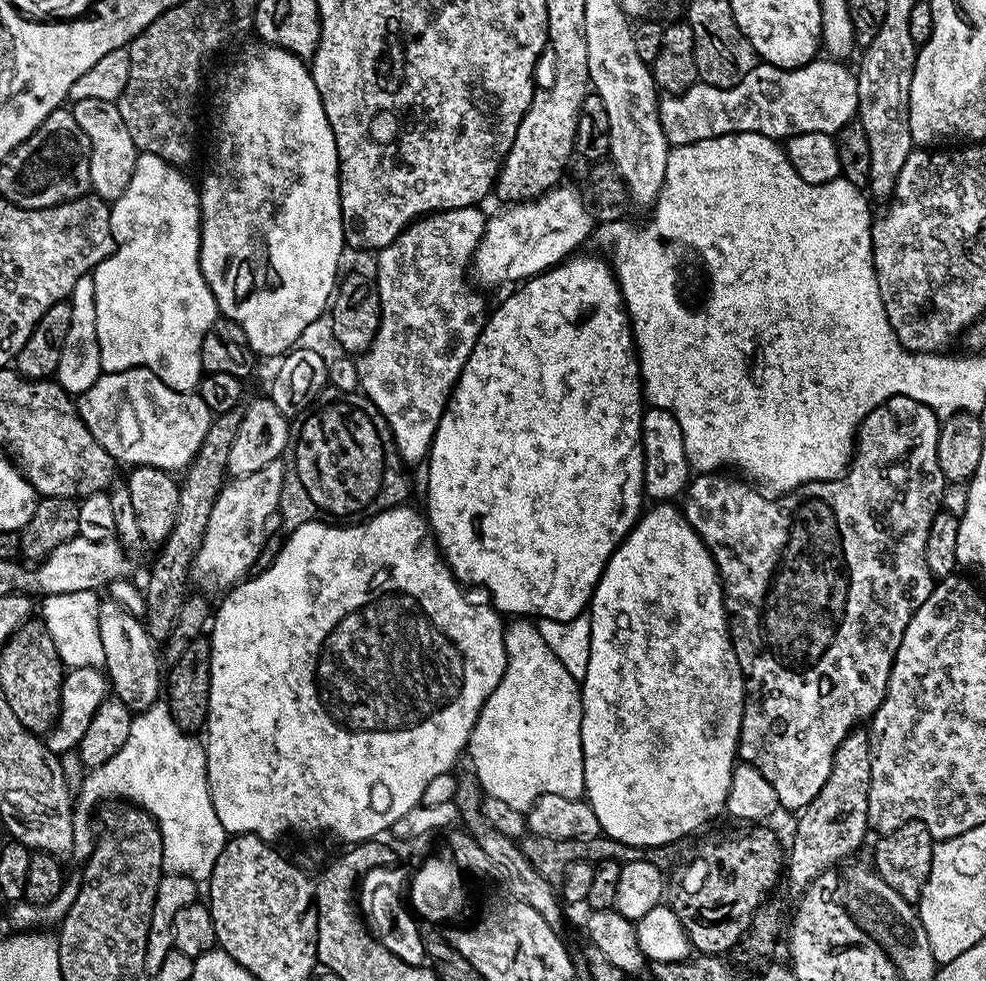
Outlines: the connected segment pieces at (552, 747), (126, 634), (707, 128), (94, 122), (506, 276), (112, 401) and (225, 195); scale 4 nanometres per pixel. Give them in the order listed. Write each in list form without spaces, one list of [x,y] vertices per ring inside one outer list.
[[[509,623],[504,629],[504,646],[508,659],[506,670],[490,698],[486,698],[468,739],[466,756],[472,759],[471,771],[476,783],[484,796],[498,798],[506,802],[506,806],[514,806],[514,810],[523,813],[527,813],[542,794],[562,794],[562,798],[581,799],[584,796],[581,685],[562,666],[562,662],[558,662],[554,650],[546,646],[535,623]]]
[[[108,598],[100,604],[99,634],[102,637],[104,668],[115,697],[134,714],[152,708],[162,694],[162,664],[147,625],[122,605]]]
[[[817,58],[808,64],[803,64],[801,68],[775,68],[772,64],[763,62],[757,63],[754,70],[750,70],[750,74],[746,74],[746,78],[742,78],[742,82],[738,82],[733,88],[715,88],[703,82],[697,82],[682,93],[668,94],[659,101],[660,105],[660,121],[662,122],[662,130],[666,134],[669,145],[689,144],[690,142],[698,142],[706,138],[714,138],[722,134],[730,134],[731,132],[757,132],[763,136],[769,136],[771,140],[777,142],[783,141],[789,136],[796,135],[797,132],[827,132],[834,134],[842,126],[846,126],[858,112],[858,86],[856,85],[856,72],[848,69],[847,63],[841,62],[836,58]]]
[[[82,98],[71,105],[70,111],[90,145],[88,165],[92,192],[101,200],[115,202],[124,193],[126,186],[130,186],[130,174],[134,174],[138,155],[134,138],[130,138],[130,130],[126,130],[126,122],[122,122],[122,114],[118,114],[116,101],[102,102],[102,98]]]
[[[557,186],[551,188],[544,195],[534,200],[526,200],[519,204],[505,207],[505,212],[500,212],[496,217],[489,219],[484,225],[484,236],[476,248],[470,261],[471,275],[476,275],[480,284],[508,284],[511,280],[523,282],[531,277],[539,276],[547,272],[549,268],[569,259],[577,251],[576,248],[587,236],[591,237],[594,232],[592,224],[593,209],[584,201],[584,196],[576,188],[564,188]]]
[[[149,368],[104,372],[90,390],[79,393],[78,411],[90,434],[121,465],[145,464],[173,474],[191,464],[214,419],[199,394],[176,392]]]
[[[255,42],[224,73],[220,76],[220,93],[217,94],[216,100],[220,103],[220,109],[216,112],[216,153],[212,156],[212,169],[204,176],[204,181],[199,181],[198,191],[200,193],[200,269],[206,278],[206,282],[210,286],[210,290],[216,299],[216,307],[219,315],[225,320],[232,320],[242,330],[242,334],[246,334],[246,342],[250,342],[252,351],[257,357],[276,356],[283,357],[297,343],[296,339],[319,318],[325,315],[326,309],[329,307],[330,301],[338,287],[338,275],[336,271],[340,268],[340,255],[346,252],[344,242],[344,231],[342,230],[342,214],[340,213],[340,159],[338,158],[338,150],[334,142],[334,134],[330,130],[330,122],[326,118],[326,110],[322,110],[322,98],[318,94],[318,86],[314,86],[314,78],[310,71],[309,65],[305,63],[299,56],[295,56],[292,52],[282,50],[273,44],[263,42]]]

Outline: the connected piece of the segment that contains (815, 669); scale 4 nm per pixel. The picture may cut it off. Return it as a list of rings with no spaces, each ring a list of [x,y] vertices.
[[[895,396],[879,404],[860,423],[860,430],[854,441],[855,455],[850,461],[850,467],[843,476],[838,476],[835,480],[811,480],[779,498],[772,498],[776,500],[767,500],[763,491],[757,490],[743,479],[740,481],[732,476],[724,476],[728,474],[697,475],[686,489],[682,511],[716,563],[720,584],[724,587],[724,603],[728,609],[732,644],[736,647],[738,662],[744,671],[746,695],[738,756],[743,763],[754,766],[758,774],[762,774],[762,778],[766,778],[766,782],[774,786],[780,808],[789,808],[793,814],[814,802],[818,790],[826,786],[826,778],[830,778],[832,773],[834,754],[848,733],[859,725],[856,723],[859,720],[871,721],[876,715],[888,689],[892,663],[898,654],[902,634],[906,634],[906,626],[910,626],[910,618],[914,618],[918,606],[922,606],[922,602],[926,602],[926,598],[930,598],[932,593],[934,577],[926,566],[926,534],[930,534],[930,522],[934,522],[937,512],[941,511],[946,483],[938,466],[938,434],[941,423],[941,417],[930,406],[914,398]]]

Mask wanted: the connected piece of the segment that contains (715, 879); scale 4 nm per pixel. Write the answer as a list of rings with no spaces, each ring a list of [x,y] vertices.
[[[756,826],[753,832],[744,832],[733,840],[720,840],[709,848],[704,848],[684,868],[680,881],[676,884],[676,897],[670,900],[671,908],[681,920],[681,926],[688,935],[691,947],[700,954],[728,954],[735,949],[736,943],[750,926],[754,910],[763,900],[769,899],[776,879],[781,879],[786,864],[786,852],[780,849],[780,840],[768,826]]]

